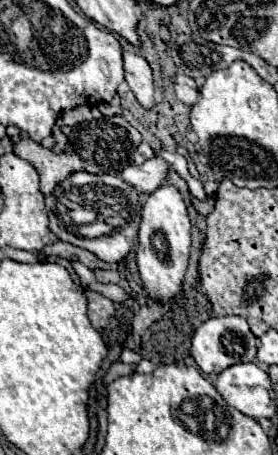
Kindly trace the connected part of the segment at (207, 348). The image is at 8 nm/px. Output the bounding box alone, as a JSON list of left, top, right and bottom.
[191,317,259,375]

